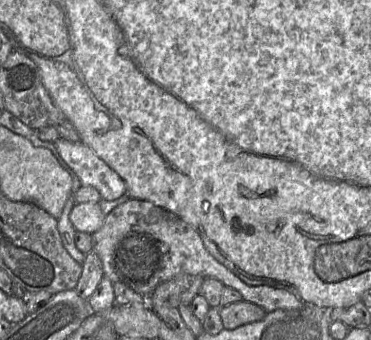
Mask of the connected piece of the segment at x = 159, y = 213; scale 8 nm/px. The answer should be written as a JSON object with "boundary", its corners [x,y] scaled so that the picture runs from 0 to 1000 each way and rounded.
{"boundary":[[[350,582],[288,629],[278,665],[248,688],[248,735],[267,753],[275,771],[283,815],[305,832],[326,829],[337,835],[388,874],[402,874],[437,829],[461,824],[488,806],[509,806],[536,809],[550,818],[582,818],[596,826],[604,841],[644,856],[652,868],[652,882],[706,903],[720,921],[747,909],[801,912],[822,897],[811,879],[774,853],[722,838],[685,841],[663,835],[642,809],[585,768],[561,741],[539,685],[526,671],[477,632],[399,591]]]}

